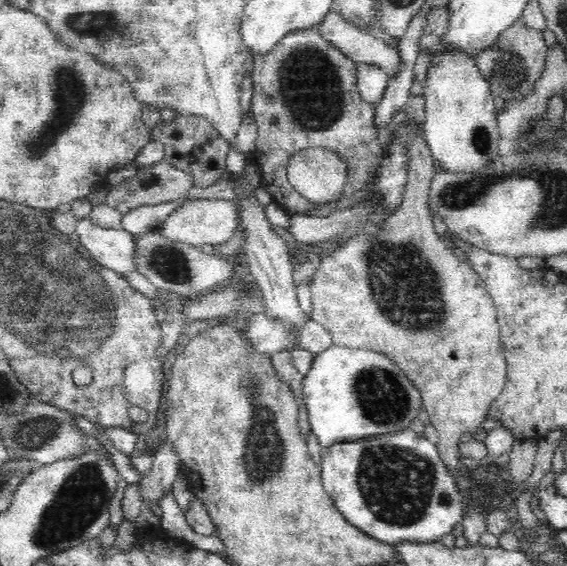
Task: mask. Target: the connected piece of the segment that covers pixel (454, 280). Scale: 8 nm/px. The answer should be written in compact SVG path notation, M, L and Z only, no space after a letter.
M401 106L397 111L393 112L390 122L387 127L394 131L398 143L402 145L404 149L404 155L406 155L406 180L404 183L404 195L403 199L396 211L396 213L387 219L385 223L385 229L379 237L365 237L348 239L340 245L334 253L323 257L318 267L317 272L310 283L311 287L311 300L313 305L313 312L310 317L311 320L317 321L321 326L325 327L332 335L333 343L342 345L342 347L351 348L367 348L373 351L379 351L389 362L393 362L393 366L397 366L399 370L403 372L403 375L419 390L421 407L425 407L427 415L431 418L431 423L439 432L439 442L437 444L439 452L443 455L443 460L447 462L447 466L455 472L455 476L459 478L459 484L461 488L465 490L465 494L468 494L470 490L471 482L467 480L464 474L464 468L459 467L459 439L463 433L473 433L481 427L482 422L485 421L488 409L491 404L497 399L500 391L504 388L506 382L506 370L507 361L502 351L502 341L500 340L500 326L498 325L496 307L494 306L493 299L488 295L485 283L481 282L478 275L468 266L467 263L461 261L461 259L454 254L451 250L452 247L447 243L446 239L441 238L435 231L432 222L432 213L429 209L429 189L431 182L433 181L433 160L430 147L424 140L421 132L415 132L411 126L409 126L409 119L407 116L408 107Z

